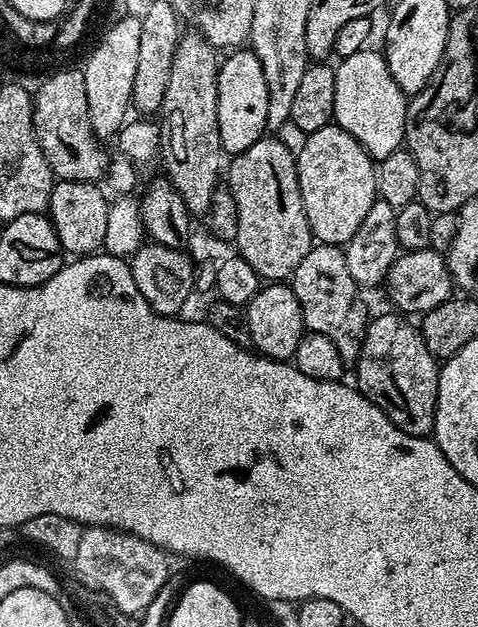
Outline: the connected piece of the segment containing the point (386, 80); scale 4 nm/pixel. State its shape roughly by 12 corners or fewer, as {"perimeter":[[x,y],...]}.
{"perimeter":[[374,47],[337,62],[334,121],[375,159],[406,140],[407,94]]}

